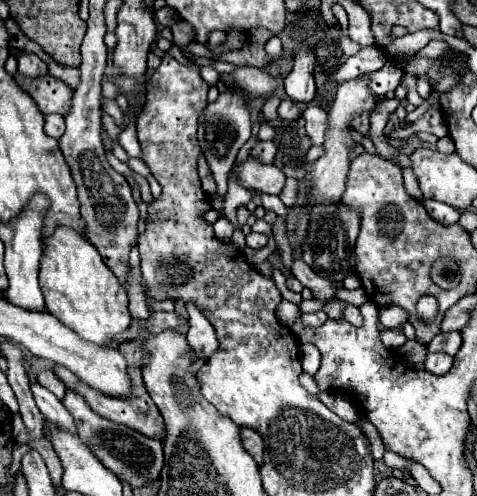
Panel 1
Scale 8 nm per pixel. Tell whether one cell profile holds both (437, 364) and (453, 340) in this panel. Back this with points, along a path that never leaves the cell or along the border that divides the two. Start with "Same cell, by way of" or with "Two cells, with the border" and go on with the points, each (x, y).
Two cells, with the border (428, 353), (445, 352), (448, 353), (450, 356), (454, 357)

